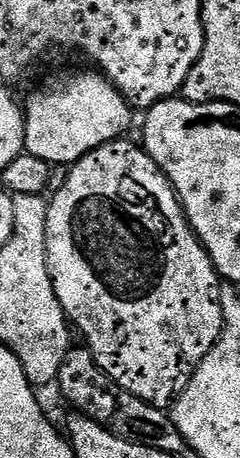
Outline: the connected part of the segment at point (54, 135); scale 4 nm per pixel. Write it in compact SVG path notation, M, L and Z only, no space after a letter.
M99 71L92 73L72 73L65 81L52 85L49 89L40 89L28 97L24 110L24 147L38 159L47 161L49 166L64 165L71 167L82 160L90 151L102 147L111 141L119 141L132 125L133 106L128 104L120 92L113 87L108 78Z

